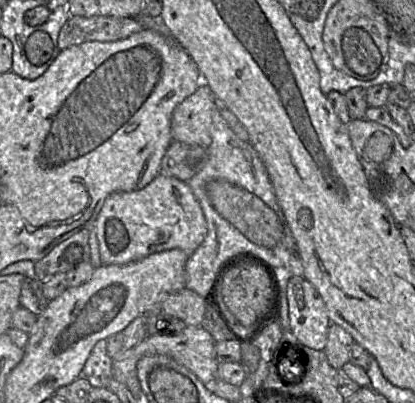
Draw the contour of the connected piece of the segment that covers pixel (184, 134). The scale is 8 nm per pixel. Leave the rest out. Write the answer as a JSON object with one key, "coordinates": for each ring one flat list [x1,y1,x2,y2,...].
{"coordinates":[[201,83,173,112,173,141,208,148,212,142,211,125,217,106,217,100,210,87,206,83]]}

